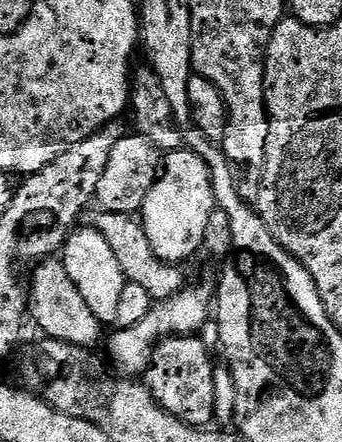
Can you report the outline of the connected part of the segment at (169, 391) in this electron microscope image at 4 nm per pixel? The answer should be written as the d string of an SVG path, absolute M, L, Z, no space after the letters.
M200 335L170 336L162 340L153 349L153 361L145 371L143 383L153 395L153 401L163 410L167 410L184 424L209 426L214 423L215 410L215 378L213 369L215 361L209 357L209 348L201 341Z

